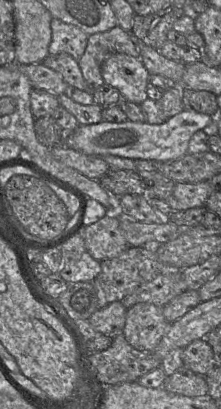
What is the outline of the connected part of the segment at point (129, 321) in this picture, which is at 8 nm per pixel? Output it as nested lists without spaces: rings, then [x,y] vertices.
[[[137,303],[127,309],[122,334],[134,349],[155,349],[169,326],[162,307],[152,303]]]

